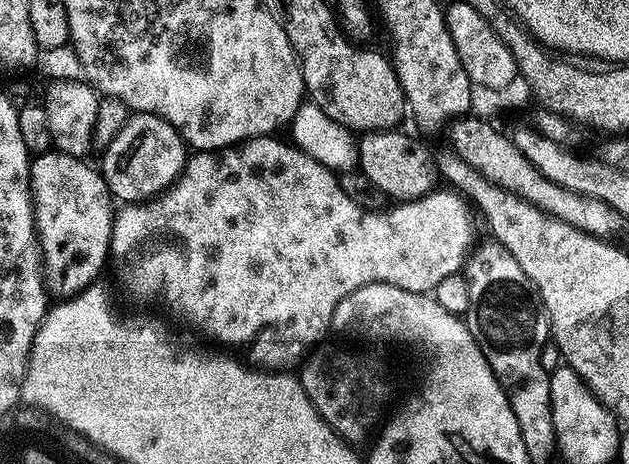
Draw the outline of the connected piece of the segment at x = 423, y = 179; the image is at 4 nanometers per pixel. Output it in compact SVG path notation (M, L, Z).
M367 131L358 138L358 168L376 190L396 197L396 202L414 201L426 197L436 188L437 166L432 150L427 150L415 137L400 131Z

